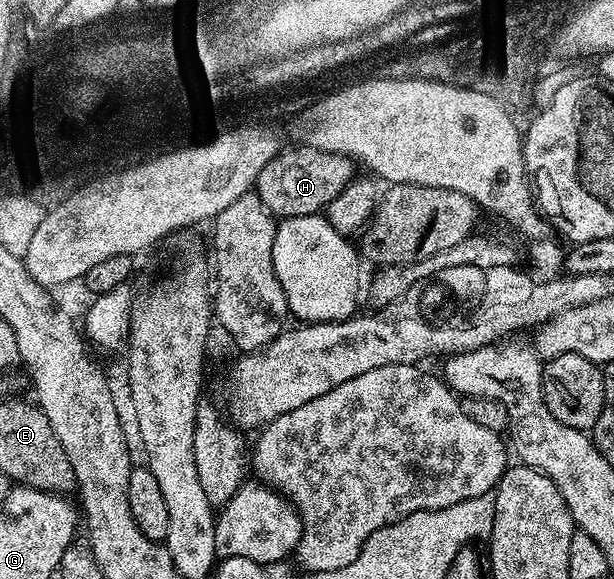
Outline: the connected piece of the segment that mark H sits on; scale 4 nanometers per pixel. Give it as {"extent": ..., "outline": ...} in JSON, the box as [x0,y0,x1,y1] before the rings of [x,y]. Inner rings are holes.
{"extent":[253,144,357,219],"outline":[[[300,144],[299,149],[284,148],[275,158],[270,159],[261,173],[257,175],[253,191],[259,196],[259,202],[263,208],[271,212],[272,217],[282,219],[284,217],[296,217],[297,215],[313,215],[323,213],[327,205],[335,196],[341,193],[342,189],[356,176],[357,165],[350,157],[340,153],[330,153],[314,149],[312,145]]]}

